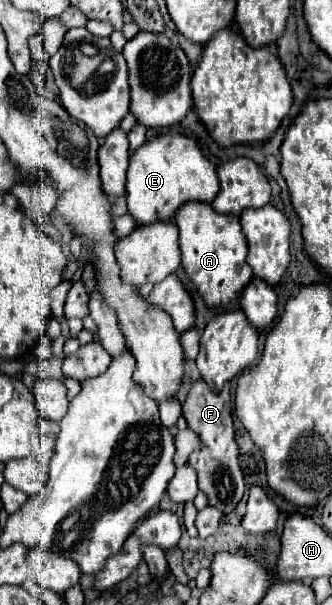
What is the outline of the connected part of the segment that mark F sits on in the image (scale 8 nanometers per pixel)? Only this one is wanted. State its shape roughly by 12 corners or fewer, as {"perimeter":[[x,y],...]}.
{"perimeter":[[197,380],[183,402],[205,444],[189,464],[209,506],[231,514],[245,494],[231,388]]}

